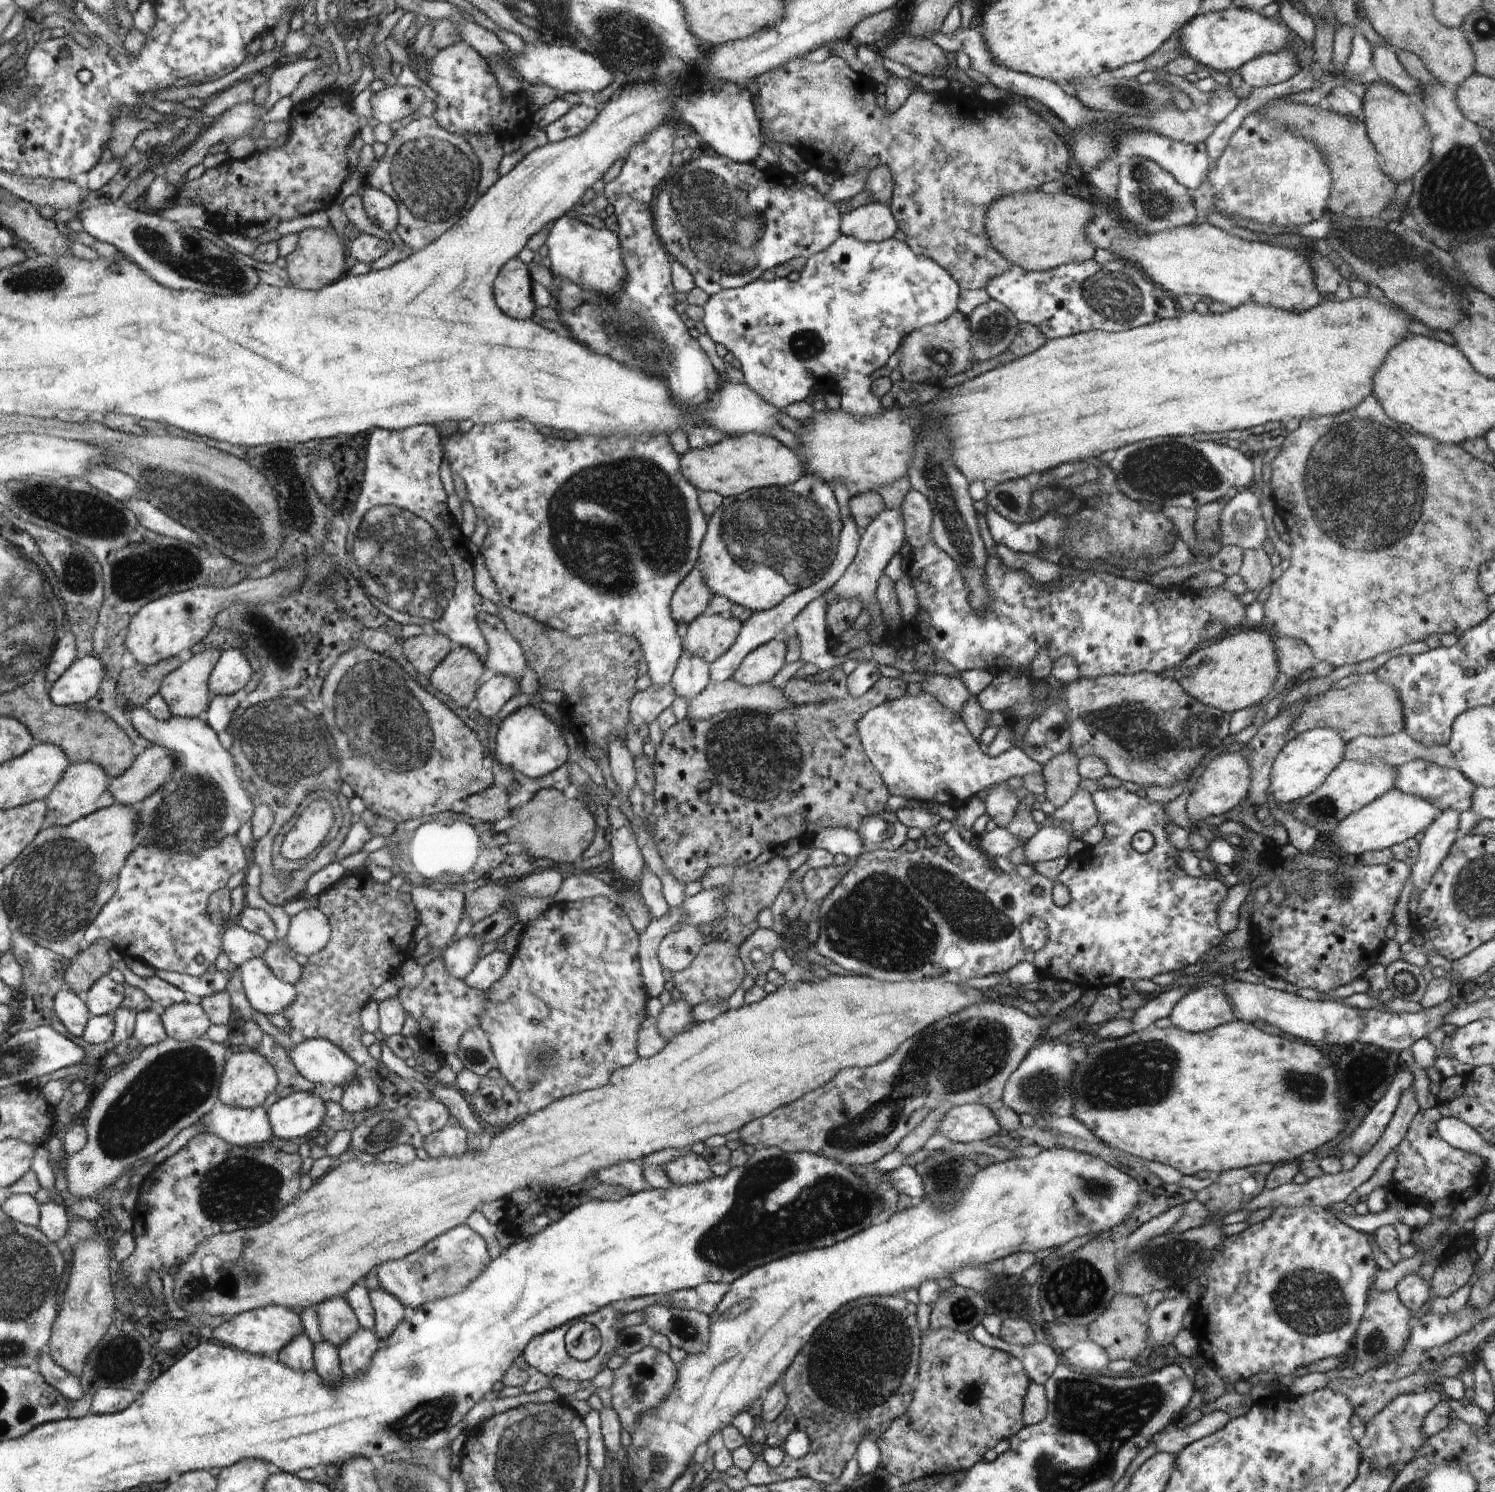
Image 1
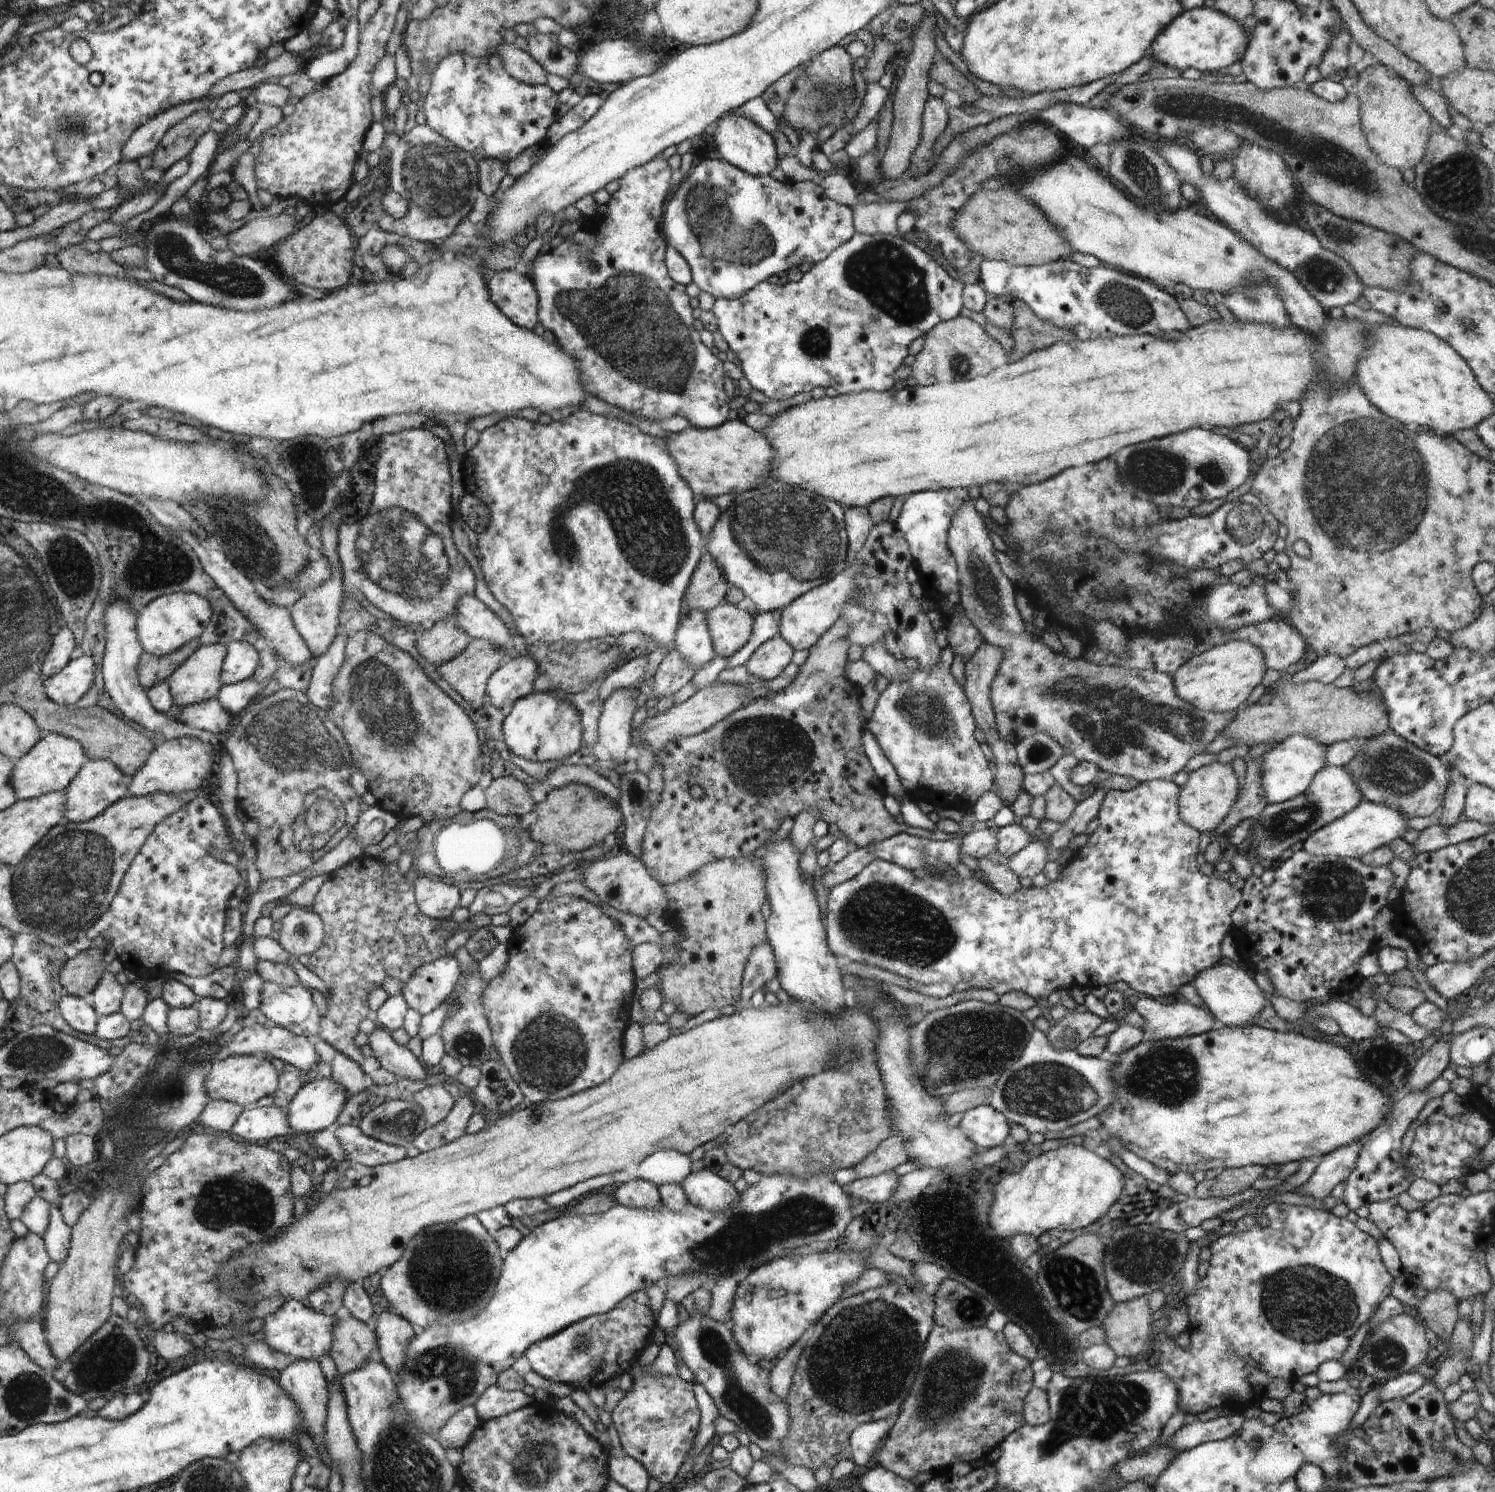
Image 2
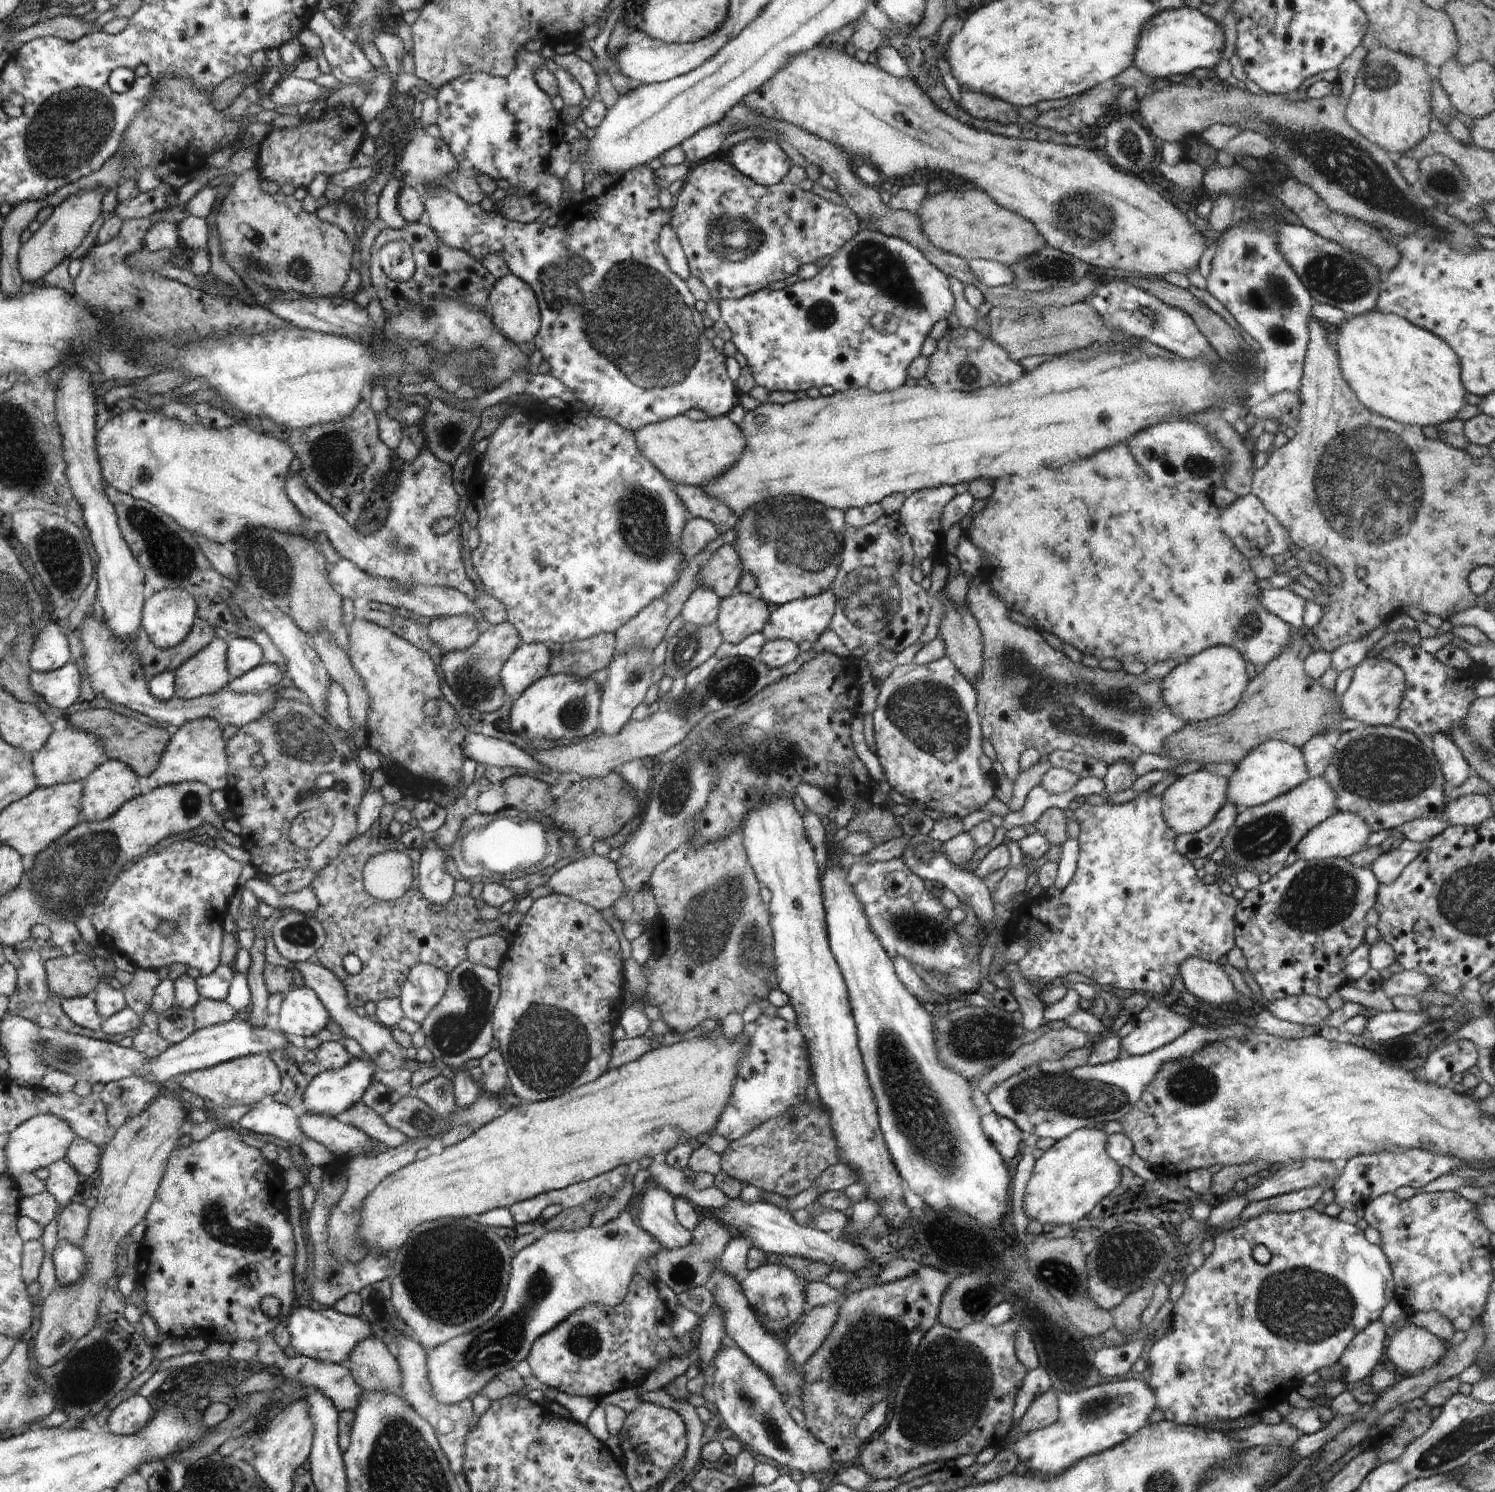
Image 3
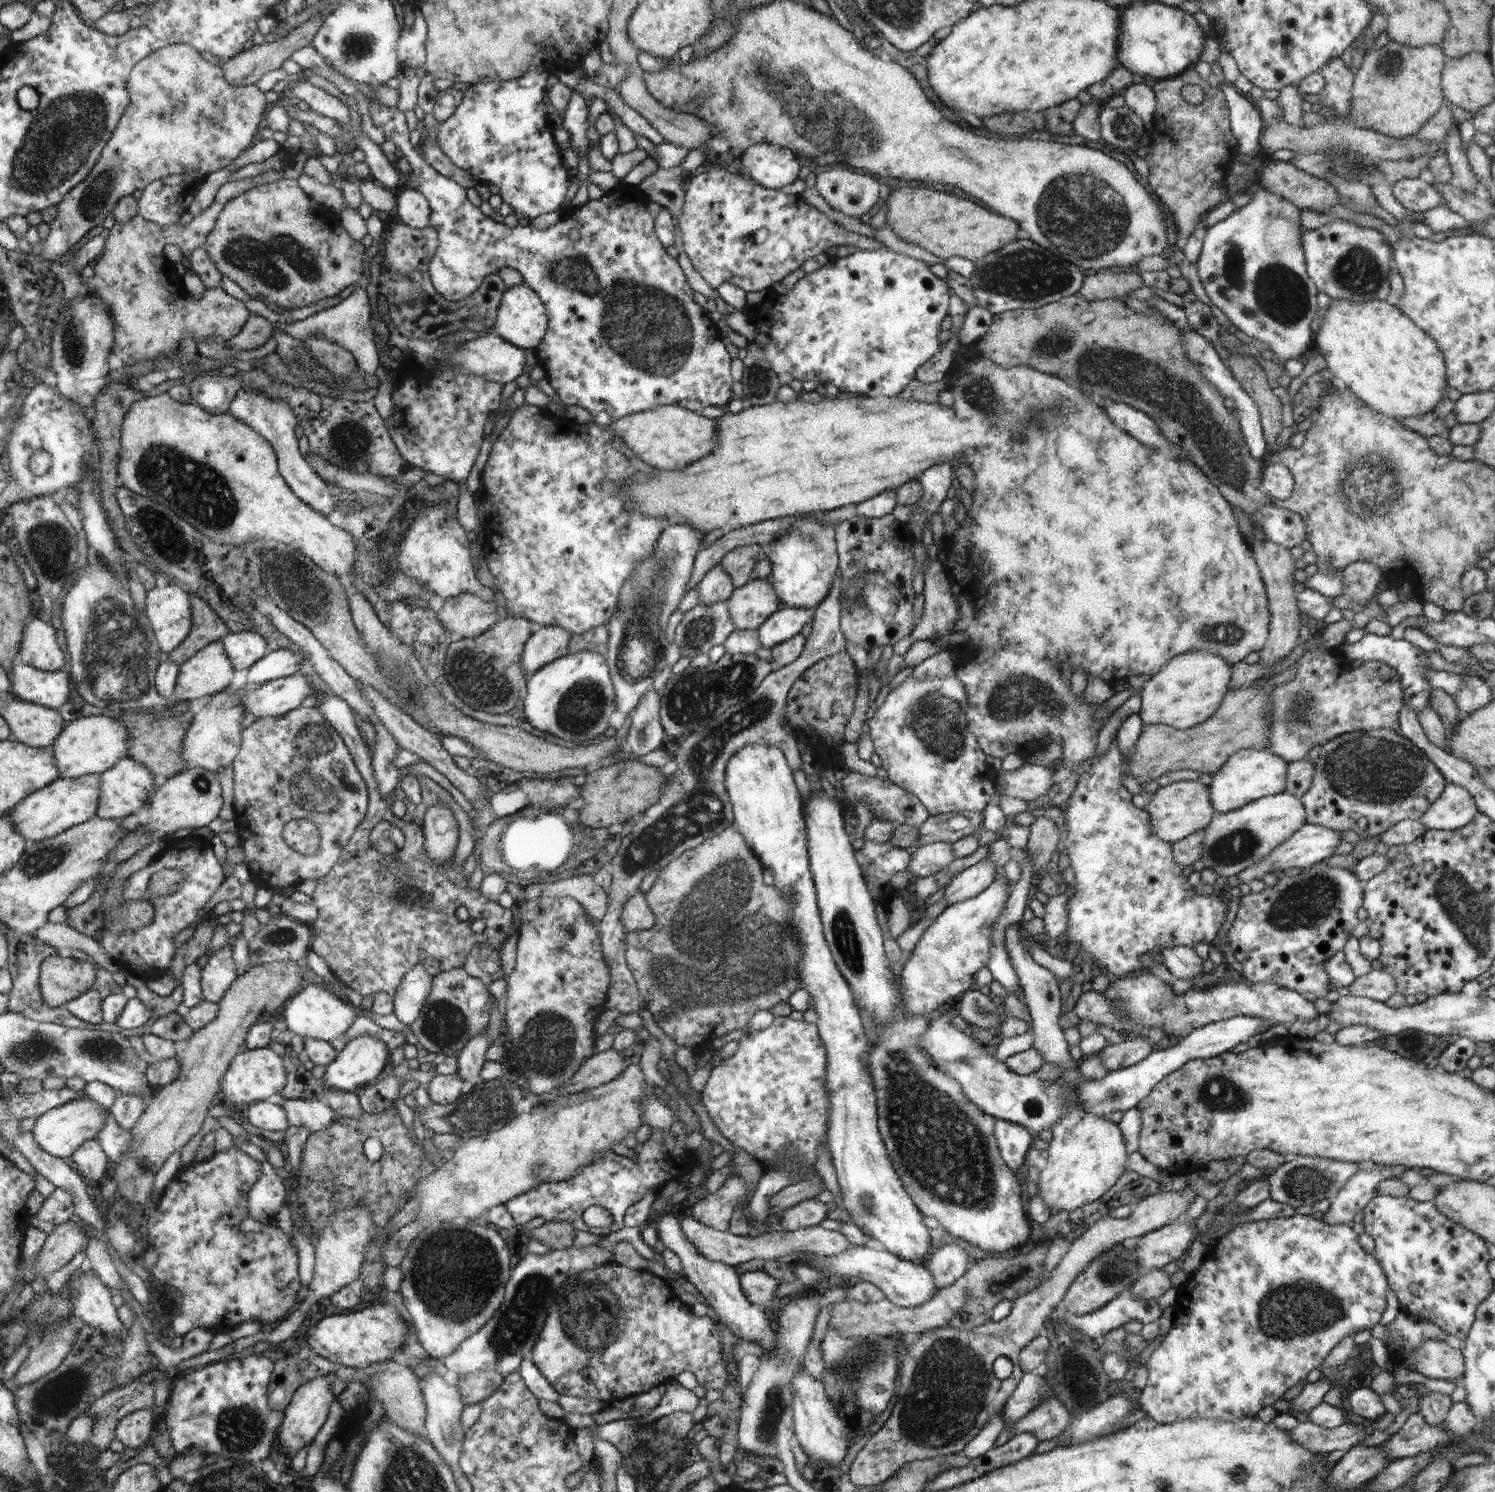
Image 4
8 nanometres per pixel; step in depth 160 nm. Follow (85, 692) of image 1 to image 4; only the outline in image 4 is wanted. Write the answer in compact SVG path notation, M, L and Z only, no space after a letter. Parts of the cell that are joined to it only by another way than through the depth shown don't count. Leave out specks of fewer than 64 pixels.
M19 661L12 670L15 693L22 701L32 701L48 708L62 708L71 699L71 674L45 671Z

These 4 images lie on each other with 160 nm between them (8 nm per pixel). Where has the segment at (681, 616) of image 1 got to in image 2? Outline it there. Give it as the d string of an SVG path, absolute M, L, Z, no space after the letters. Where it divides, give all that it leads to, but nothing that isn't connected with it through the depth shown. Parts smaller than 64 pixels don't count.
M706 552L700 558L698 570L694 572L684 596L688 609L712 610L725 601L729 585L714 557Z

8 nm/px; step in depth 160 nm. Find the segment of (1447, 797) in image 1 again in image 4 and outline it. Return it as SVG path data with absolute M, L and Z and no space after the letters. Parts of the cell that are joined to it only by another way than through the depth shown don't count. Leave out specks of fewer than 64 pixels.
M1389 729L1354 731L1329 740L1321 746L1313 765L1315 771L1310 788L1301 798L1305 822L1339 833L1350 830L1370 839L1401 820L1418 821L1447 785L1437 766L1417 746L1401 733Z

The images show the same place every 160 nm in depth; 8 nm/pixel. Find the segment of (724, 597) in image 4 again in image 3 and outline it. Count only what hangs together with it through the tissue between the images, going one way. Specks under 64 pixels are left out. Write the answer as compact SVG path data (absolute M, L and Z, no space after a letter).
M708 587L696 588L682 607L684 623L709 625L717 620L721 598Z

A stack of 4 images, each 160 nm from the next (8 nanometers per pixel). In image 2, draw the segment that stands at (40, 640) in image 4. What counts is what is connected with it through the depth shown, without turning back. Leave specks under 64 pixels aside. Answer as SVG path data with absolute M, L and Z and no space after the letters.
M68 625L62 626L56 635L56 642L53 644L52 652L44 663L44 676L46 679L59 675L79 654L79 643L75 632Z

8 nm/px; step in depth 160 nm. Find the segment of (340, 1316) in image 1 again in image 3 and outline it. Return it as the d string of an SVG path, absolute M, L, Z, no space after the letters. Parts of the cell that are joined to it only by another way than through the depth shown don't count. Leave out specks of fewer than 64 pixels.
M378 1337L364 1339L344 1364L364 1391L392 1393L404 1398L398 1361Z

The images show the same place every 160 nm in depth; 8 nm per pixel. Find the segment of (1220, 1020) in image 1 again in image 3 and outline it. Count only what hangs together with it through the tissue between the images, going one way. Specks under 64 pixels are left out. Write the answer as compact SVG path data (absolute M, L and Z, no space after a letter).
M1153 997L1148 1006L1133 1017L1136 1019L1136 1026L1132 1032L1120 1039L1120 1056L1148 1054L1172 1042L1200 1020L1192 1014L1182 1016L1165 1006L1159 998Z

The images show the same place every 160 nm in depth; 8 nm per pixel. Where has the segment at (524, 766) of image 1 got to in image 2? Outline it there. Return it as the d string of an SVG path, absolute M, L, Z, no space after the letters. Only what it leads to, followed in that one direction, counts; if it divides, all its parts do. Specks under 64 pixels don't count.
M534 691L520 698L510 708L503 720L503 735L508 748L522 758L531 761L564 760L582 746L580 712L568 699L568 692Z

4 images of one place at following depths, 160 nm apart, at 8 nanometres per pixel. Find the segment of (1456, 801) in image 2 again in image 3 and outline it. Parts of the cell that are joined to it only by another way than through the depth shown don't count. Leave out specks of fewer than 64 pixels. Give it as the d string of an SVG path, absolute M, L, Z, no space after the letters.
M1436 733L1431 738L1434 743L1433 753L1440 762L1445 782L1451 781L1456 786L1460 786L1467 778L1474 775L1462 751L1447 734Z

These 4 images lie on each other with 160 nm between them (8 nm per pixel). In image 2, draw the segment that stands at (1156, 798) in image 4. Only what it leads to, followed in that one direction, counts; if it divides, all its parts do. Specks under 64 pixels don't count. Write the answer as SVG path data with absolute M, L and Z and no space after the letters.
M1214 761L1192 771L1188 775L1187 782L1180 787L1177 800L1180 818L1200 834L1214 833L1215 828L1224 820L1234 804L1239 788L1236 774L1230 763Z

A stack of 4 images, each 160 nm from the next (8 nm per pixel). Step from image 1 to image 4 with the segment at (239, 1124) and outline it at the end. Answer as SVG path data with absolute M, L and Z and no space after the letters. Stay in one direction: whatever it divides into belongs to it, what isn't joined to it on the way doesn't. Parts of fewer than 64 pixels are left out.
M271 1101L252 1103L242 1110L248 1122L262 1130L286 1130L289 1127L287 1113L280 1105Z

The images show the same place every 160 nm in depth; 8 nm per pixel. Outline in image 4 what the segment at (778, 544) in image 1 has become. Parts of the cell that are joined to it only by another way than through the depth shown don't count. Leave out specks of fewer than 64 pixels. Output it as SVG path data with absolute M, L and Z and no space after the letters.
M800 514L800 518L798 516L782 518L791 522L789 531L766 548L767 557L771 560L772 565L771 575L768 580L773 584L782 606L814 610L830 594L832 580L835 580L835 576L838 574L837 536L835 529L823 527L819 523L819 516L820 514Z

